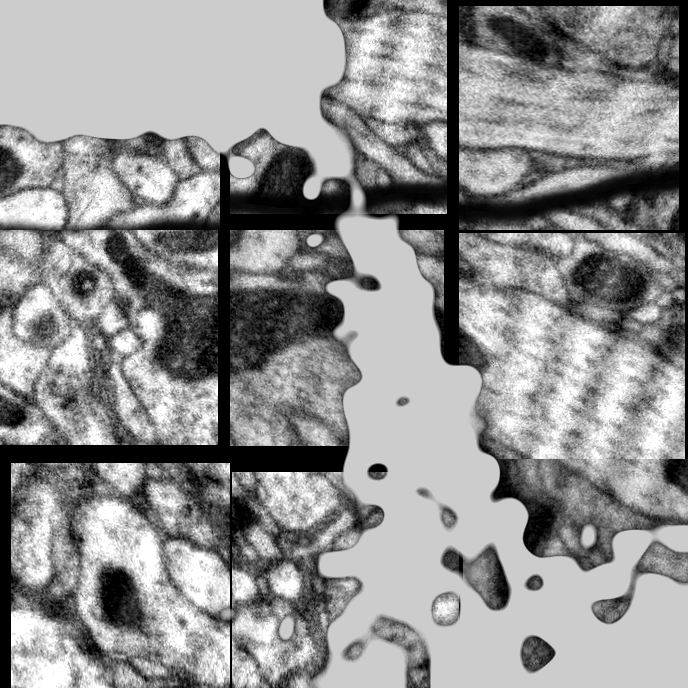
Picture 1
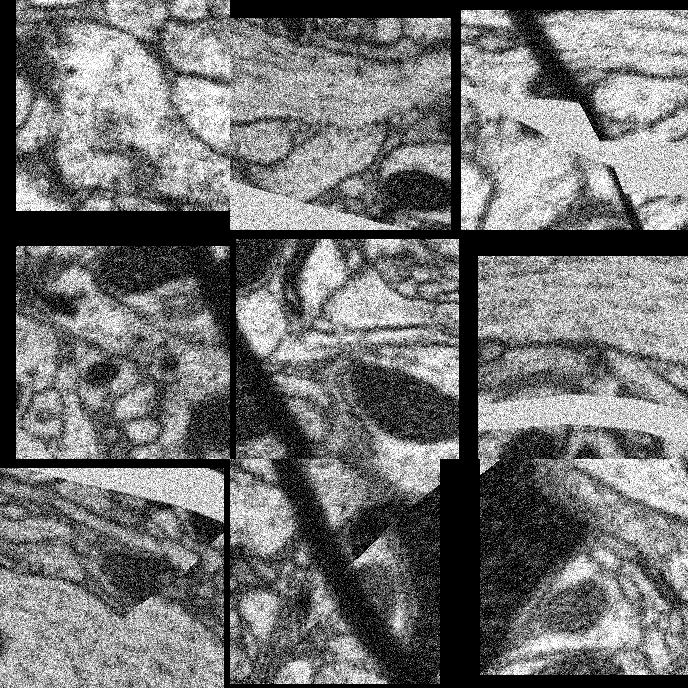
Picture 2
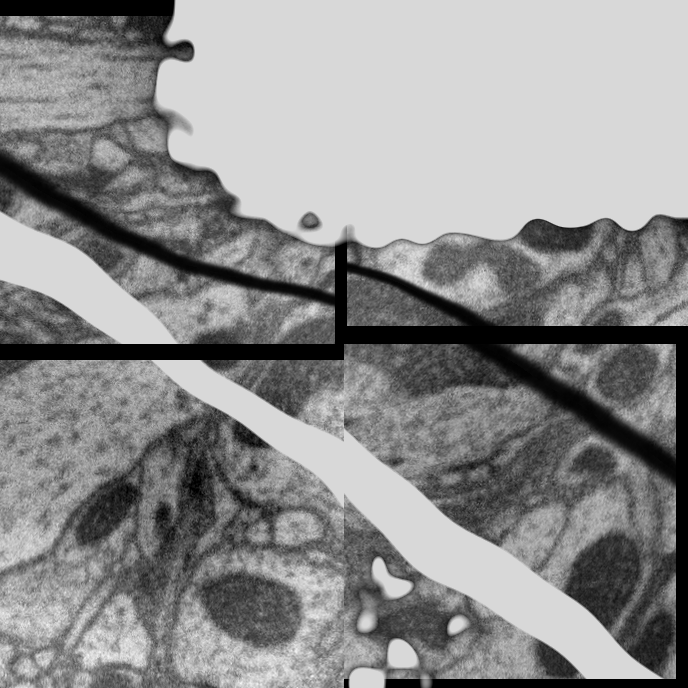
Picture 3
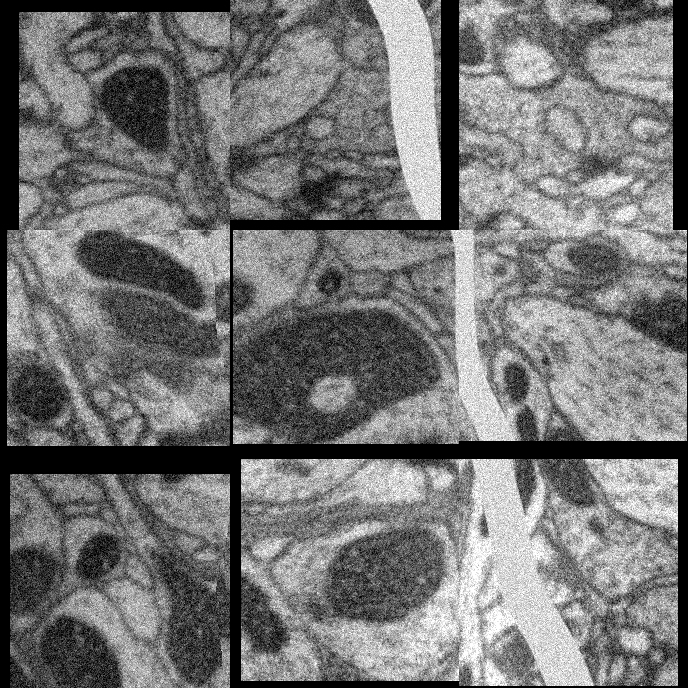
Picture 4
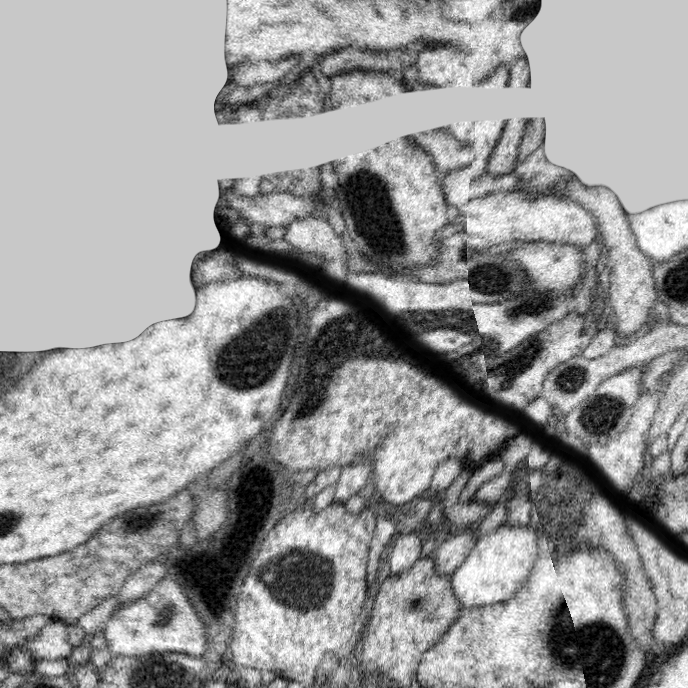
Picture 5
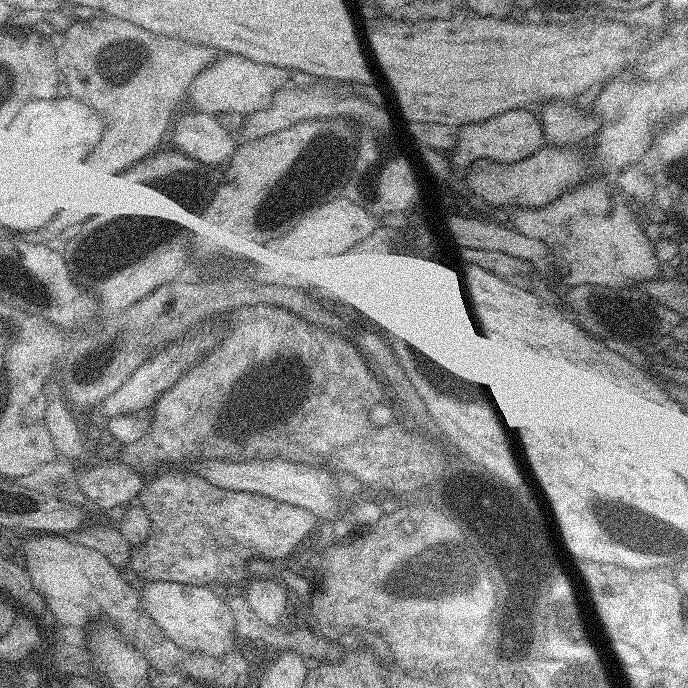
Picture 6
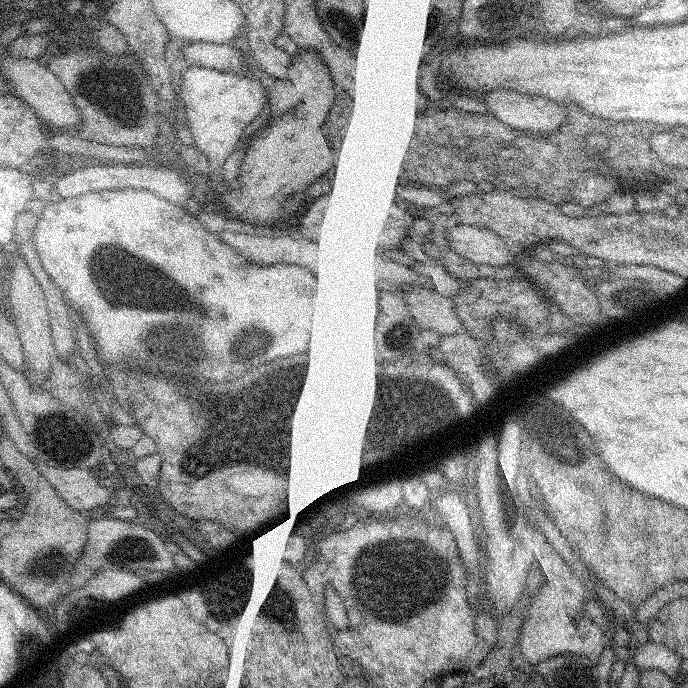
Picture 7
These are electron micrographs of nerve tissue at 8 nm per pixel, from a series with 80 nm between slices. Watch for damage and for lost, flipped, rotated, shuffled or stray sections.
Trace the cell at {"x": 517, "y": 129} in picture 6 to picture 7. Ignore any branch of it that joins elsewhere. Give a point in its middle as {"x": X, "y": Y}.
{"x": 528, "y": 113}

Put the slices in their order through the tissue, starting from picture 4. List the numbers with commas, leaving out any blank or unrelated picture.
4, 7, 3, 5, 1, 2, 6

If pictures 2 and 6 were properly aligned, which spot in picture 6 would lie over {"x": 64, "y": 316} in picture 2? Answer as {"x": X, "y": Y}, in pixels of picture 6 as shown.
{"x": 44, "y": 309}

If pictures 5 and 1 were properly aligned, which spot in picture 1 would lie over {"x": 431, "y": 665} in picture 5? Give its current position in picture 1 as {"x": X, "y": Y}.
{"x": 244, "y": 682}

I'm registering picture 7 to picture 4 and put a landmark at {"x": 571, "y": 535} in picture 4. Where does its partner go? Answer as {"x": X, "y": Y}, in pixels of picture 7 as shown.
{"x": 562, "y": 509}

